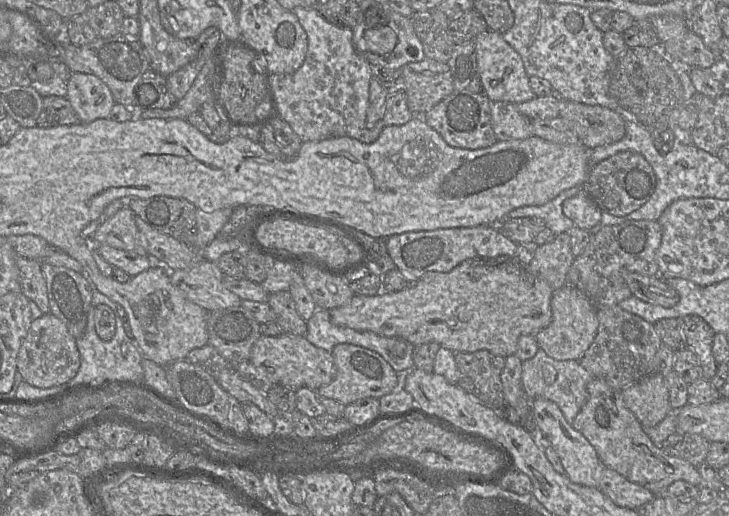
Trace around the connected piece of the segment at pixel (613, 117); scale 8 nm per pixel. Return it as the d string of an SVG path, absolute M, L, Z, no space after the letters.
M562 100L560 115L590 150L620 141L626 133L623 117L598 105Z

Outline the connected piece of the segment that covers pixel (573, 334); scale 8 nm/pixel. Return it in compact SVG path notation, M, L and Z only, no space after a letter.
M569 284L553 292L550 307L550 324L534 334L539 347L555 360L578 360L596 337L599 326L598 308L582 291Z

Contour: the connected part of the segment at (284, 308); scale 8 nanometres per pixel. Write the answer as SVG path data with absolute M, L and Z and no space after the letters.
M289 291L270 294L267 303L274 314L274 321L282 333L305 336L307 321L297 312L295 302Z

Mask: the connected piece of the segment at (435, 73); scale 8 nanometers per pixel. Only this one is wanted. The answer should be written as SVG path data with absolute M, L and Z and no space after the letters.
M424 58L401 68L405 83L407 106L414 116L422 116L454 92L452 75L447 63Z

